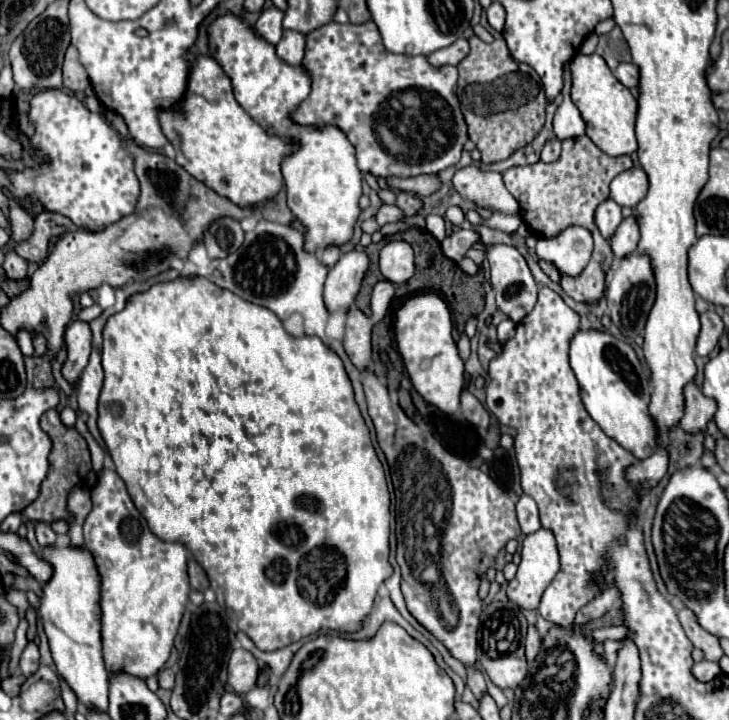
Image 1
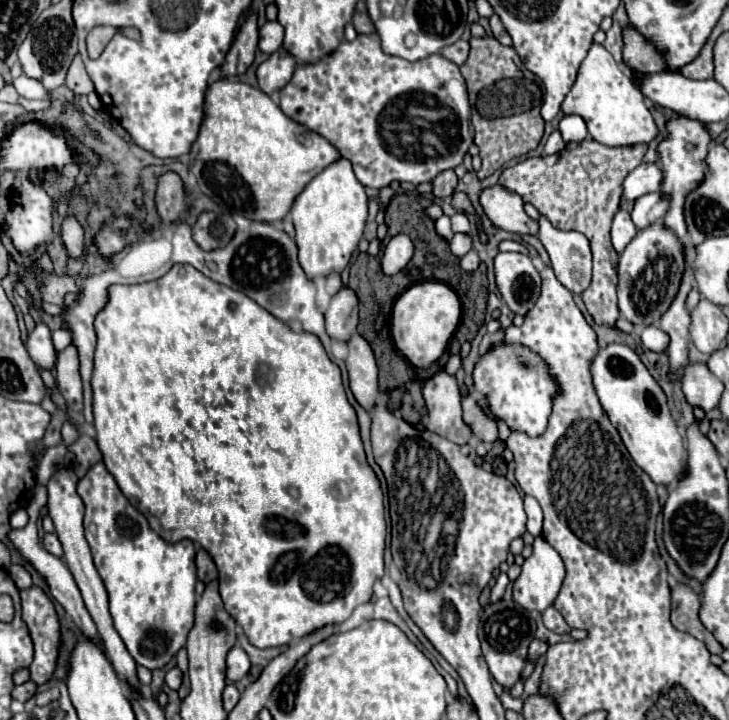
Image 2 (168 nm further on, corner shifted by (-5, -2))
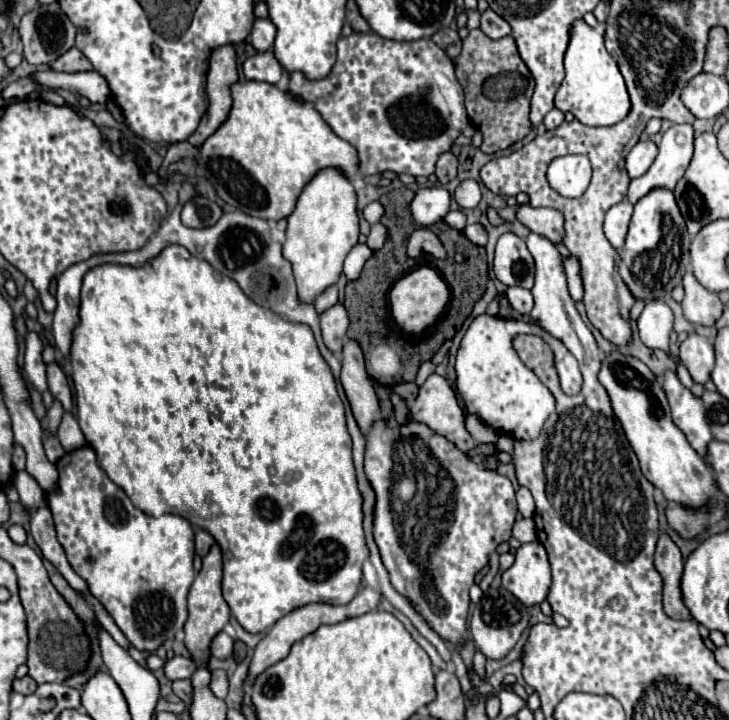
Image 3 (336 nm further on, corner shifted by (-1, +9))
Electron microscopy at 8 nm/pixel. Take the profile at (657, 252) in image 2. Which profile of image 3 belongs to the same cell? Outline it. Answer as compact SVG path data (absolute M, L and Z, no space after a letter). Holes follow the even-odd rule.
M654 188L634 204L626 244L620 252L620 276L640 300L664 298L674 286L682 282L686 266L690 264L690 234L678 210L674 192L668 188Z

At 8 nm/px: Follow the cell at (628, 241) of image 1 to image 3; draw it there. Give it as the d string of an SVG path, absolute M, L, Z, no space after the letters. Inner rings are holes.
M672 124L672 128L664 132L658 150L660 152L650 170L644 176L634 178L630 182L628 188L630 204L636 204L642 196L646 196L646 192L658 186L674 190L676 182L684 176L686 168L690 166L694 154L692 124Z

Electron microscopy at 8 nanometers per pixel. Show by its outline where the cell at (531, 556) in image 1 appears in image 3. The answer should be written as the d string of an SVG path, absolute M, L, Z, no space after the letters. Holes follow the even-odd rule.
M538 542L522 544L516 550L514 564L502 572L502 586L512 592L524 606L546 600L550 590L550 562L546 550Z

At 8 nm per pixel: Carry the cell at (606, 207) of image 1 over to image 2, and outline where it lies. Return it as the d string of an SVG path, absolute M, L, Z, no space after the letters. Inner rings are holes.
M620 209L616 215L614 215L614 221L612 221L612 245L618 253L622 253L626 249L626 245L636 237L636 227L630 219L630 215Z

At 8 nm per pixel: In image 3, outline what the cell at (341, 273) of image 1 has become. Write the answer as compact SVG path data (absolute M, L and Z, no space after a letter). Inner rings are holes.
M342 304L332 306L320 316L320 328L322 328L322 338L324 344L330 352L340 354L342 352L342 340L348 330L348 314Z

